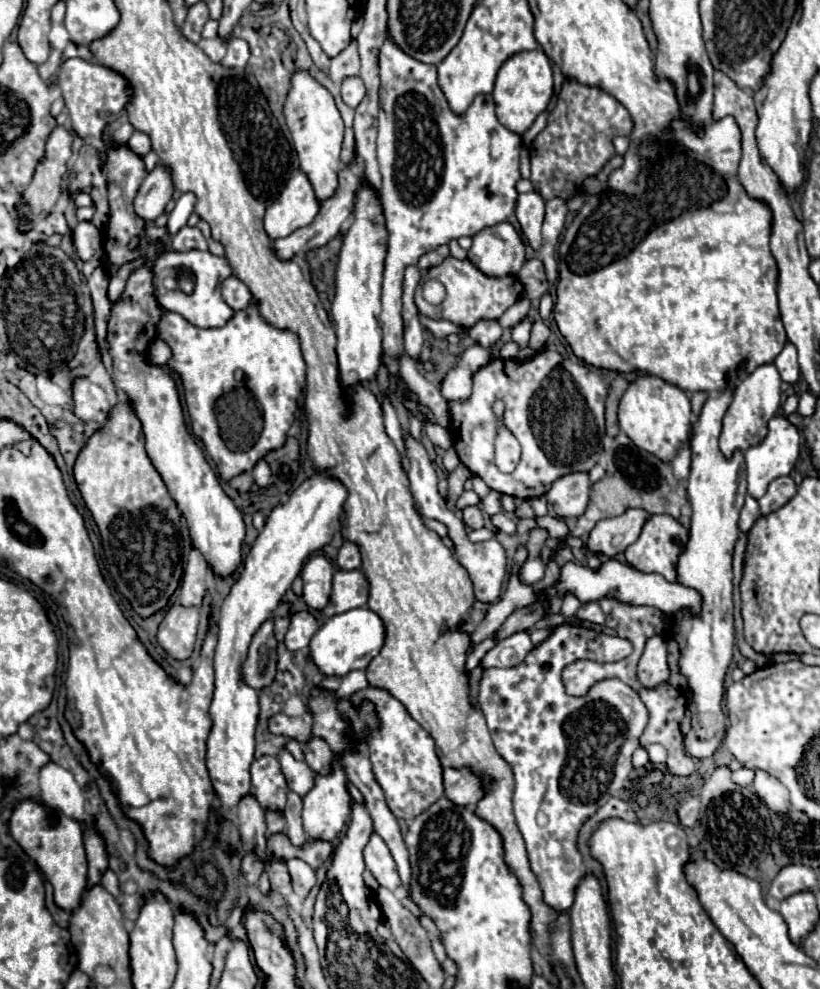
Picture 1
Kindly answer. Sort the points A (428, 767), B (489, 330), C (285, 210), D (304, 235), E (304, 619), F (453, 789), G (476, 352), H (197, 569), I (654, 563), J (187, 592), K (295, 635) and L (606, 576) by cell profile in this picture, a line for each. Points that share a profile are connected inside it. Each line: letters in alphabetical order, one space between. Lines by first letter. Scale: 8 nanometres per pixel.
A
B
C
D
E K
F
G
H J
I
L

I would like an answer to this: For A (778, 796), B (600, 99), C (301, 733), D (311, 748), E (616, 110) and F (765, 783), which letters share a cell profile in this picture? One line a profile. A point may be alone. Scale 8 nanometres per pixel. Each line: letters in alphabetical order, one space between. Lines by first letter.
A F
B E
C
D

